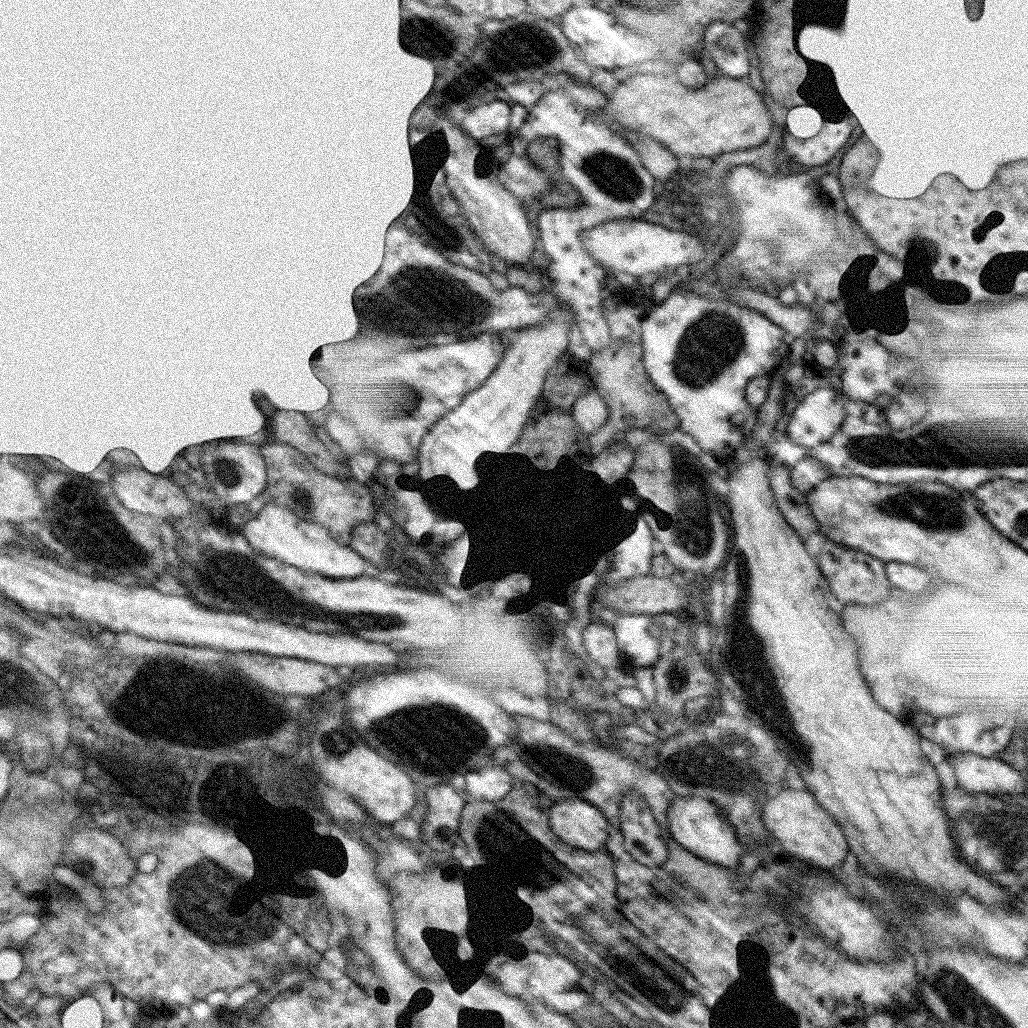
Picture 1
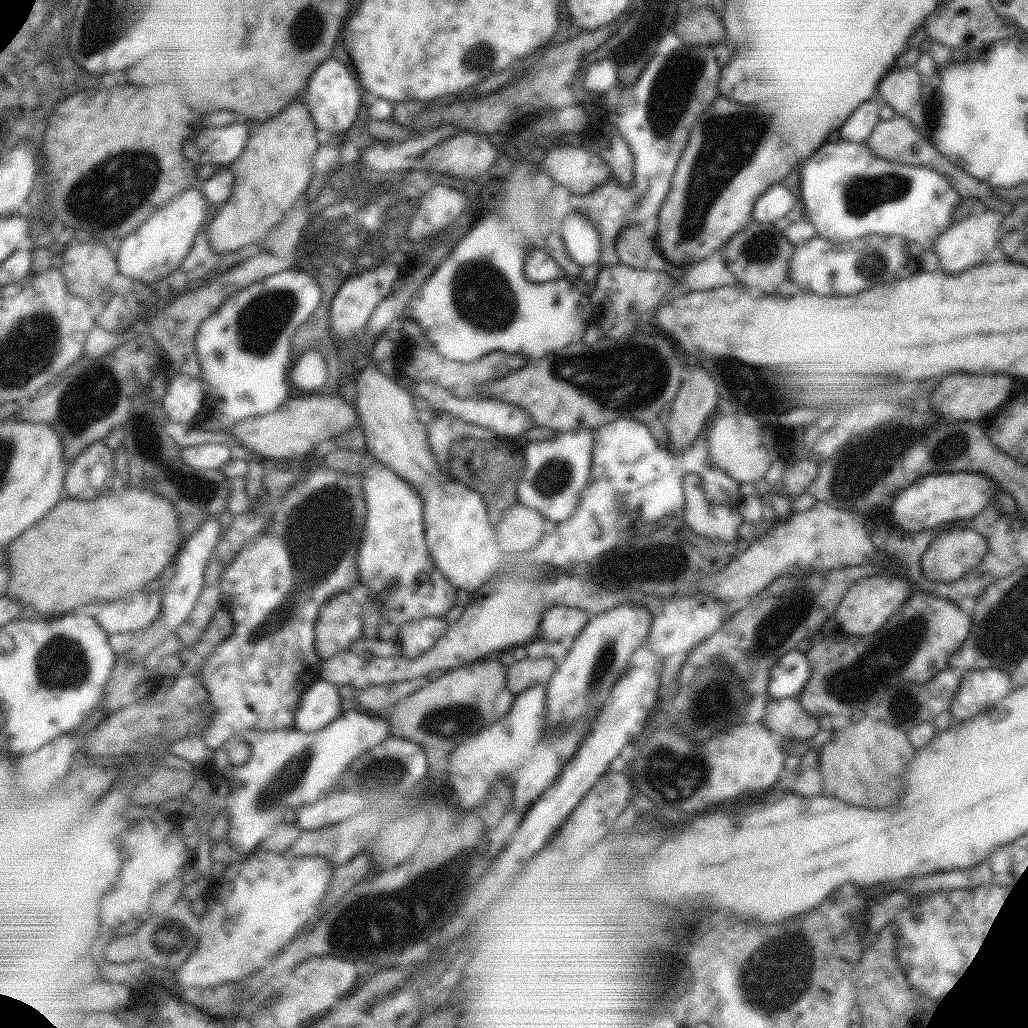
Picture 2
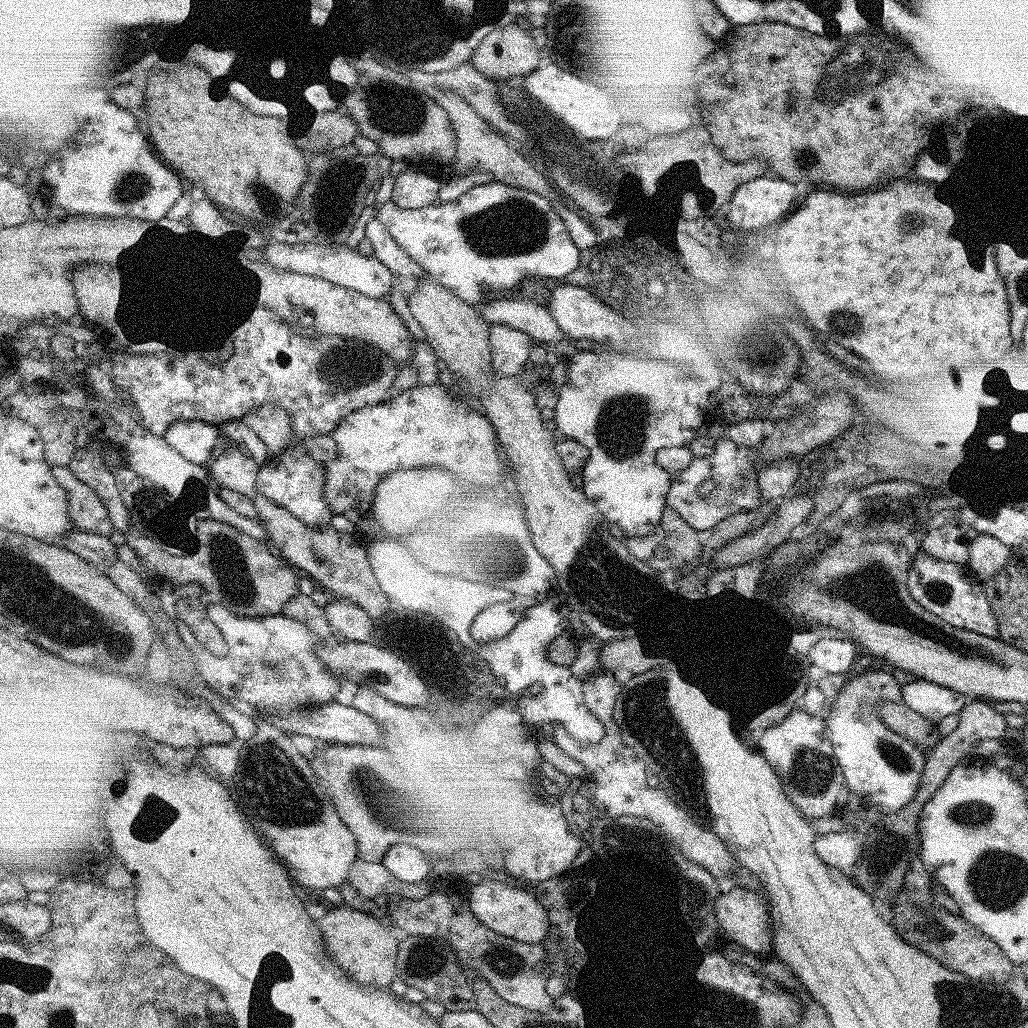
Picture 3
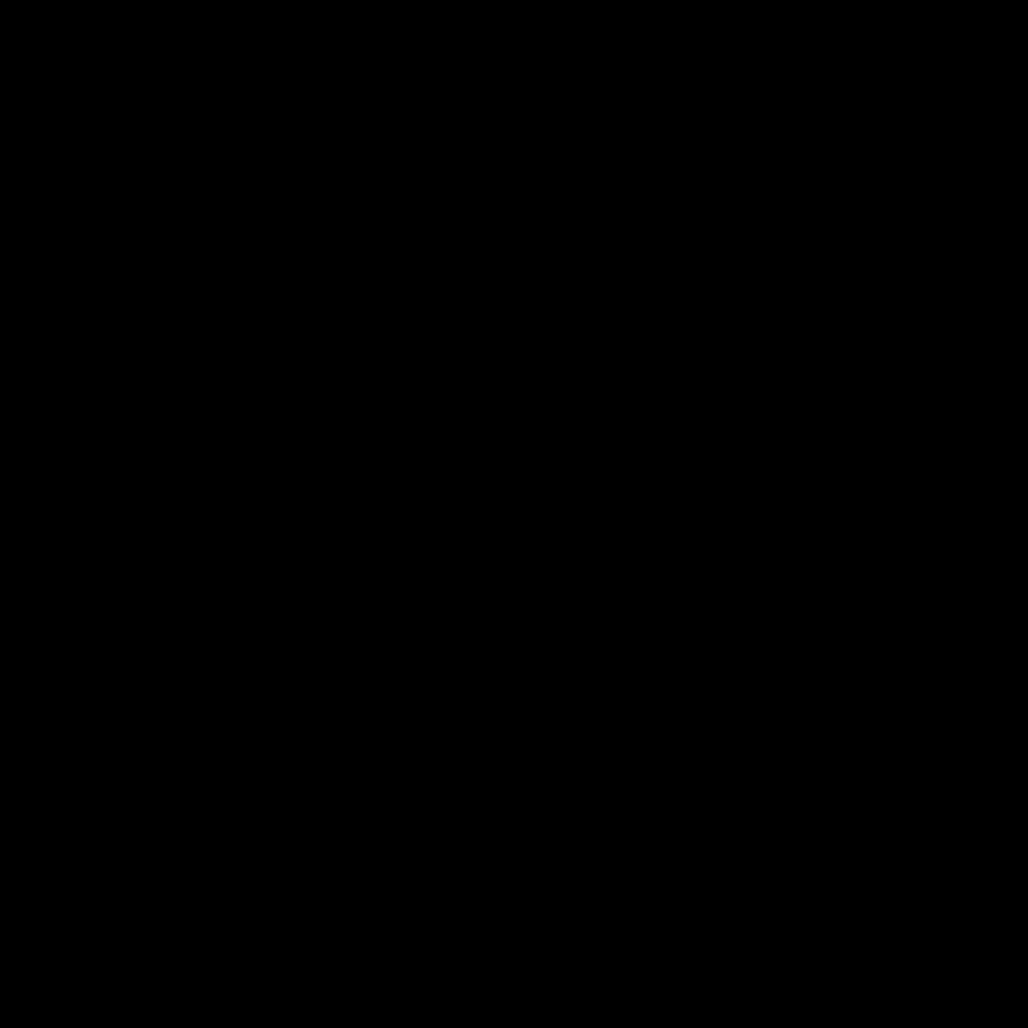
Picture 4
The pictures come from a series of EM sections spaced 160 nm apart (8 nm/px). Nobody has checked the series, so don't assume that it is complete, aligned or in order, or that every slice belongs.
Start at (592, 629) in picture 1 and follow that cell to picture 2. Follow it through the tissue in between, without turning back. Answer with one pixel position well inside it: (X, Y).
(705, 516)

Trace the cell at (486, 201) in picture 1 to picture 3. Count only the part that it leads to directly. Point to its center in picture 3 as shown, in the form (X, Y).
(616, 595)

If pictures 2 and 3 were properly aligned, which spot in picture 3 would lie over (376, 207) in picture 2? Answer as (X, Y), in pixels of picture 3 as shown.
(666, 289)

